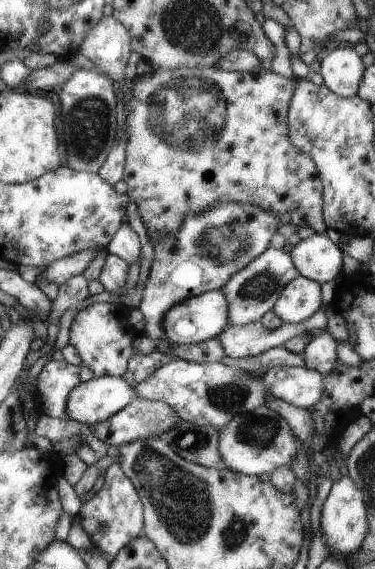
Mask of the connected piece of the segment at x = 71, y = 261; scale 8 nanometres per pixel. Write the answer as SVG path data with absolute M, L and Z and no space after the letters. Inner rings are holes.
M106 247L104 249L84 249L78 253L72 253L72 255L60 259L50 266L46 266L37 279L48 279L48 281L60 286L68 279L82 274L84 269L88 267L88 263L102 251L107 251Z

